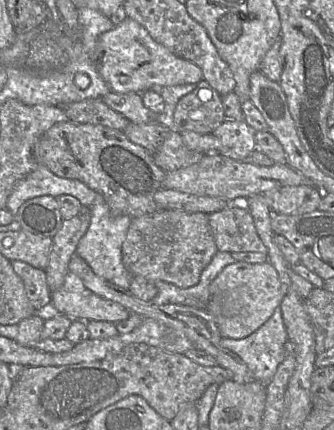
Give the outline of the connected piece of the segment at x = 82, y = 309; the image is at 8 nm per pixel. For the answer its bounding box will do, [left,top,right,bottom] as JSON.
[48,271,130,323]

